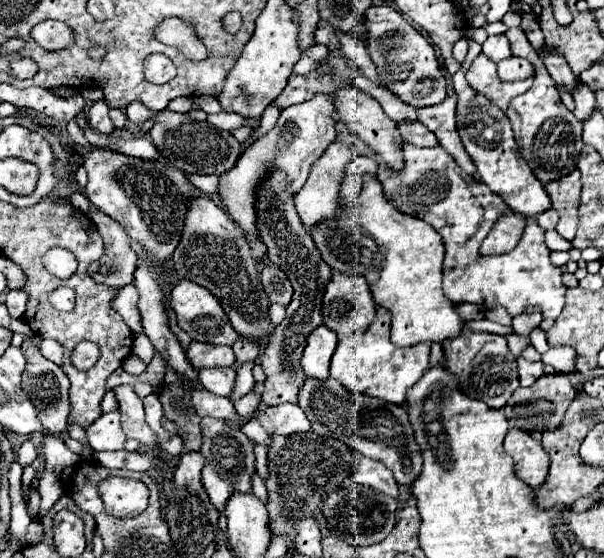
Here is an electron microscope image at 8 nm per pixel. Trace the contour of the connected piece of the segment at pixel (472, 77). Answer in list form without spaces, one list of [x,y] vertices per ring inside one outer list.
[[[480,53],[471,63],[471,67],[467,71],[467,79],[477,89],[477,92],[487,95],[497,107],[507,109],[507,105],[513,97],[530,89],[533,79],[503,82],[498,77],[496,69],[496,64],[486,55]]]

